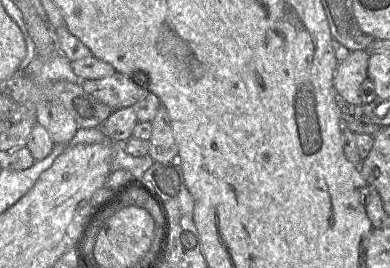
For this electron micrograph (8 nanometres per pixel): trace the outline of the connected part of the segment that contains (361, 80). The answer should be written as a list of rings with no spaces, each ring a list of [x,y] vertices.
[[[355,50],[342,62],[339,62],[334,75],[334,88],[340,100],[362,106],[367,99],[366,92],[372,87],[365,86],[369,81],[368,61],[370,53],[366,50]]]

